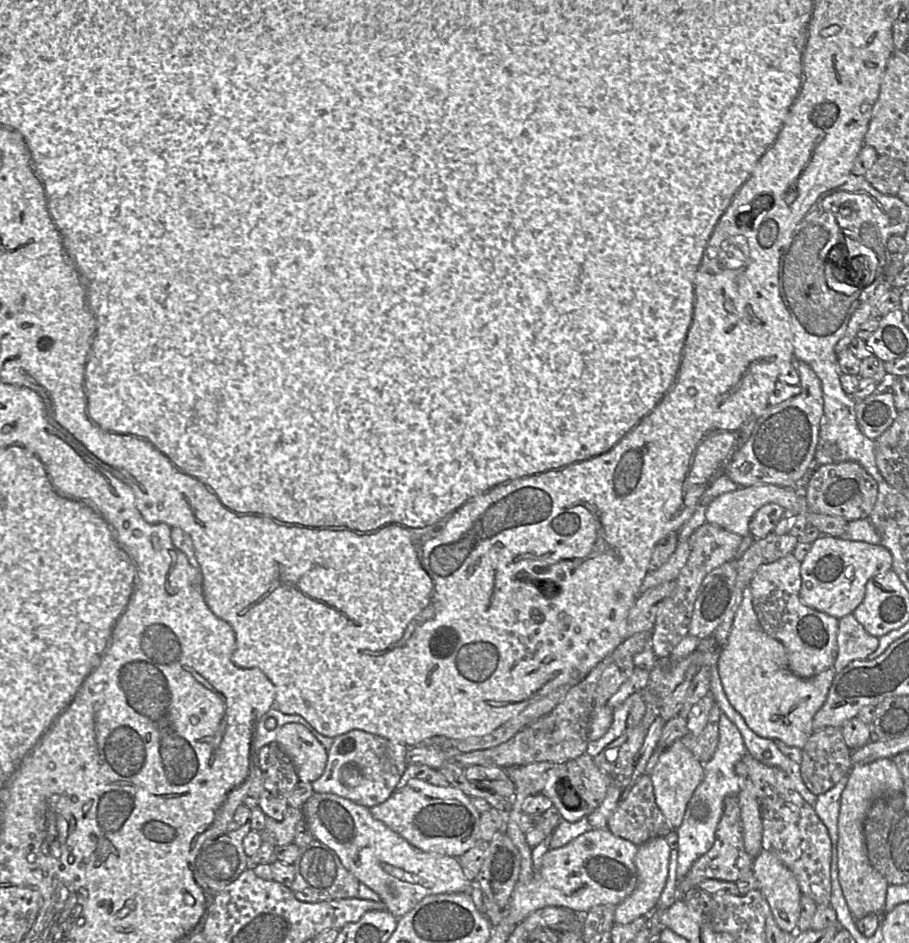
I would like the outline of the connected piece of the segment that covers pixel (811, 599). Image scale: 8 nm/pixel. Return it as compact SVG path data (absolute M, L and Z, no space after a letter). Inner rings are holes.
M821 535L801 562L799 597L806 606L841 619L853 614L864 600L868 580L891 569L892 555L881 544Z

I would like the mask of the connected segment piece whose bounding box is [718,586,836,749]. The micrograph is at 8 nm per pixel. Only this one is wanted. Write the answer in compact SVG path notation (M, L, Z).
M749 586L745 587L742 592L741 602L735 612L727 643L720 650L718 671L729 702L756 734L765 738L780 739L789 746L800 749L806 745L814 733L813 717L825 703L836 675L834 667L811 678L801 678L789 669L786 648L780 641L767 635L759 623L753 608Z

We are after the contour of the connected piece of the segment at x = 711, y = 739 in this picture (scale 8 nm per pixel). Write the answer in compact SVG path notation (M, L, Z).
M714 703L709 712L707 724L703 731L698 735L688 732L681 738L683 744L702 764L707 763L712 758L717 748L721 713L720 707Z

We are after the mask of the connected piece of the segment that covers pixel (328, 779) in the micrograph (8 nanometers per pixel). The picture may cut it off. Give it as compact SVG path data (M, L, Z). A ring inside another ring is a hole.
M352 730L334 738L325 770L311 785L315 793L331 793L372 808L385 802L395 791L406 767L409 747L363 730Z

